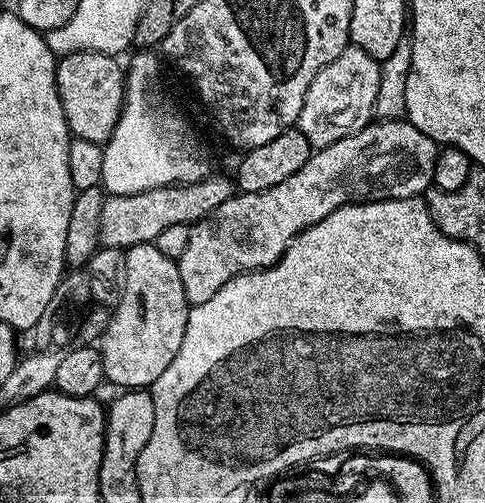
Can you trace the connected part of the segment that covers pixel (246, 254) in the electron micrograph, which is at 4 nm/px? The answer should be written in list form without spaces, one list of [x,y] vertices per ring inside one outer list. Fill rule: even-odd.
[[[375,119],[361,131],[345,139],[337,139],[337,143],[329,143],[323,149],[315,149],[305,167],[301,167],[301,171],[297,171],[295,175],[289,175],[285,183],[277,183],[277,187],[269,187],[267,191],[236,192],[234,197],[221,203],[221,207],[191,225],[185,255],[178,259],[181,287],[185,289],[188,306],[200,305],[205,303],[205,299],[213,299],[213,295],[217,295],[217,291],[221,291],[225,283],[240,277],[242,273],[254,273],[257,269],[276,265],[297,234],[321,223],[325,215],[333,215],[333,211],[337,211],[342,205],[423,197],[432,188],[433,167],[437,163],[439,151],[440,146],[412,121]]]

